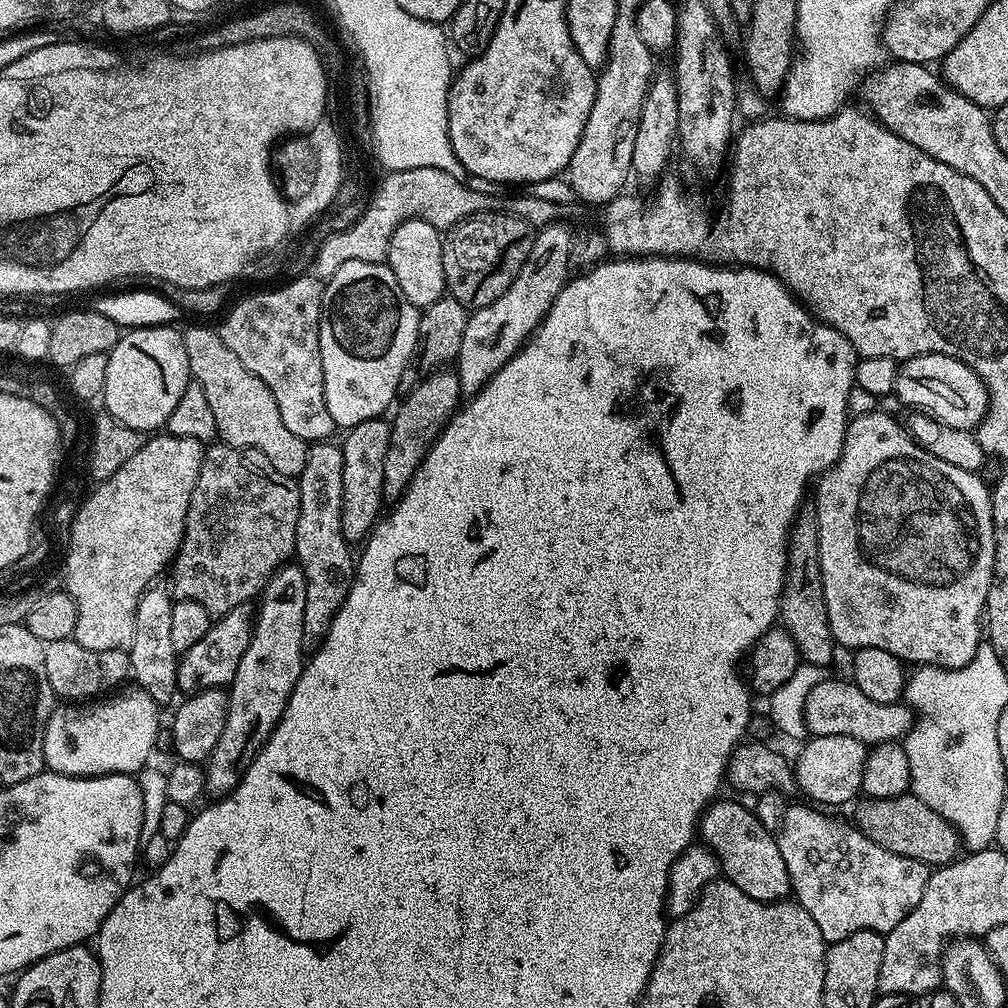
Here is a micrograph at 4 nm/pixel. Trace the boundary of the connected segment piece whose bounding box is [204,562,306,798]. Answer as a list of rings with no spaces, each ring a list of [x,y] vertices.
[[[289,562],[268,579],[267,586],[258,597],[250,644],[246,646],[246,654],[242,654],[242,662],[238,662],[238,670],[227,689],[226,726],[222,729],[222,738],[218,738],[218,746],[214,746],[206,761],[204,786],[209,797],[227,796],[236,789],[250,762],[254,762],[278,726],[286,710],[286,702],[300,681],[300,671],[306,663],[302,634],[302,614],[305,610],[304,571],[299,564]]]

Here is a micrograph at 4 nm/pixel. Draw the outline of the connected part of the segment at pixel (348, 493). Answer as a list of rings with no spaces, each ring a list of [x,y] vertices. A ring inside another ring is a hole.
[[[387,419],[367,420],[347,429],[345,436],[348,437],[342,440],[342,534],[349,545],[356,546],[367,540],[377,520],[381,519],[380,507],[386,503],[382,469],[390,446],[391,429]]]

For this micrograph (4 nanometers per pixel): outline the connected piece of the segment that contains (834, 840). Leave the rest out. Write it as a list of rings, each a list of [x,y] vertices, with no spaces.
[[[789,803],[786,818],[782,818],[782,826],[779,832],[775,833],[778,850],[782,850],[782,862],[786,862],[786,874],[790,874],[791,895],[794,897],[795,903],[801,904],[810,914],[810,918],[814,918],[818,930],[822,930],[822,938],[828,944],[838,942],[858,930],[870,930],[881,934],[894,930],[894,926],[898,926],[898,922],[902,922],[902,918],[906,918],[906,914],[910,914],[910,910],[914,910],[914,906],[918,906],[918,902],[922,902],[922,890],[926,890],[926,882],[930,875],[929,865],[918,862],[914,858],[902,858],[902,854],[894,854],[894,850],[885,850],[883,846],[878,846],[878,842],[870,842],[870,838],[866,838],[866,834],[862,834],[859,828],[853,826],[849,821],[848,825],[844,820],[835,820],[834,817],[827,816],[824,813],[827,811],[821,810],[819,807],[804,804]]]

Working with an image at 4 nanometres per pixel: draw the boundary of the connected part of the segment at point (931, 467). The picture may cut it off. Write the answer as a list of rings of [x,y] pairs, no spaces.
[[[883,410],[870,414],[853,416],[849,419],[848,429],[844,431],[844,445],[836,465],[819,477],[816,488],[816,508],[814,515],[818,526],[818,554],[822,566],[822,590],[826,598],[826,614],[830,622],[833,641],[849,650],[858,648],[877,648],[890,650],[898,659],[912,666],[933,664],[939,668],[961,668],[974,658],[982,643],[982,621],[986,616],[988,591],[992,585],[994,554],[996,553],[996,531],[992,525],[992,498],[989,485],[980,481],[974,472],[958,470],[942,458],[934,458],[922,446],[918,446],[903,427],[896,425],[892,416]]]

